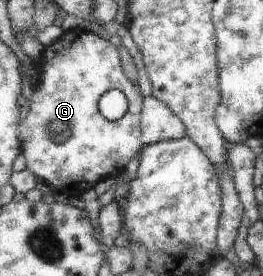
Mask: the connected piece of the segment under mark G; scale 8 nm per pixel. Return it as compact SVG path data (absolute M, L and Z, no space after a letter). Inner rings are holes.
M78 27L62 32L53 43L46 46L38 58L38 65L38 88L28 93L28 98L32 100L32 103L30 103L30 109L28 109L28 113L24 115L24 119L21 120L21 124L19 125L19 128L21 129L21 151L22 155L24 155L24 165L37 177L38 180L42 180L52 190L53 195L57 199L79 197L84 193L84 191L92 189L94 185L96 185L96 183L101 179L104 179L104 177L116 178L122 171L124 171L126 163L128 163L128 161L130 161L130 159L137 155L141 150L143 145L140 141L139 115L141 112L143 97L140 95L138 87L132 85L132 82L122 71L117 49L110 44L108 40L103 40L99 36L79 29ZM109 89L121 91L127 99L126 111L124 112L124 115L117 120L104 119L97 108L98 98L102 93L104 93L104 91L108 91Z

